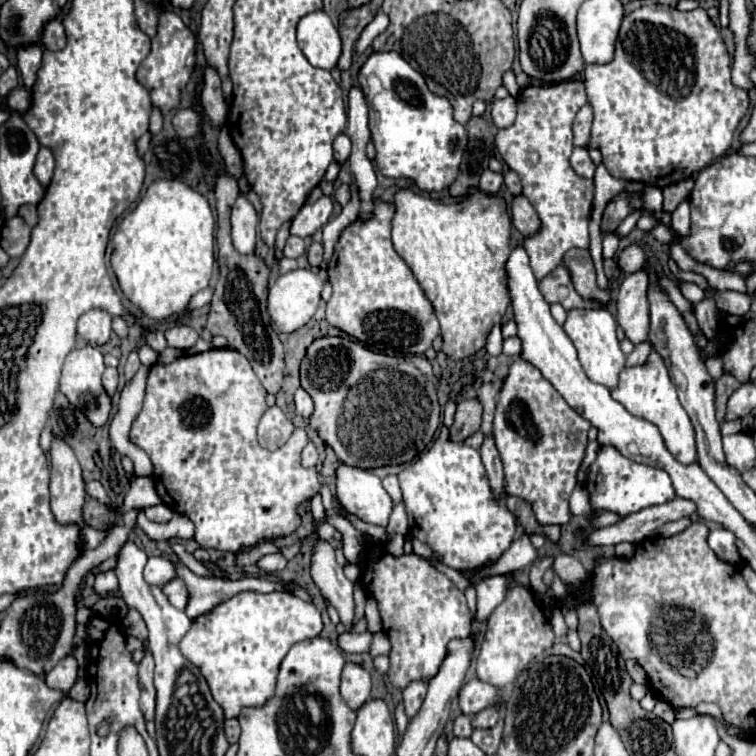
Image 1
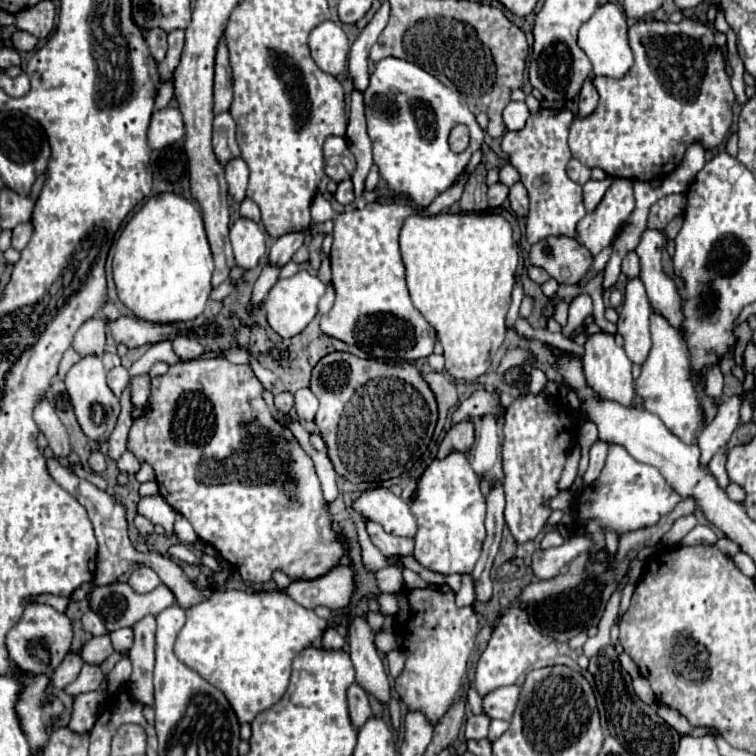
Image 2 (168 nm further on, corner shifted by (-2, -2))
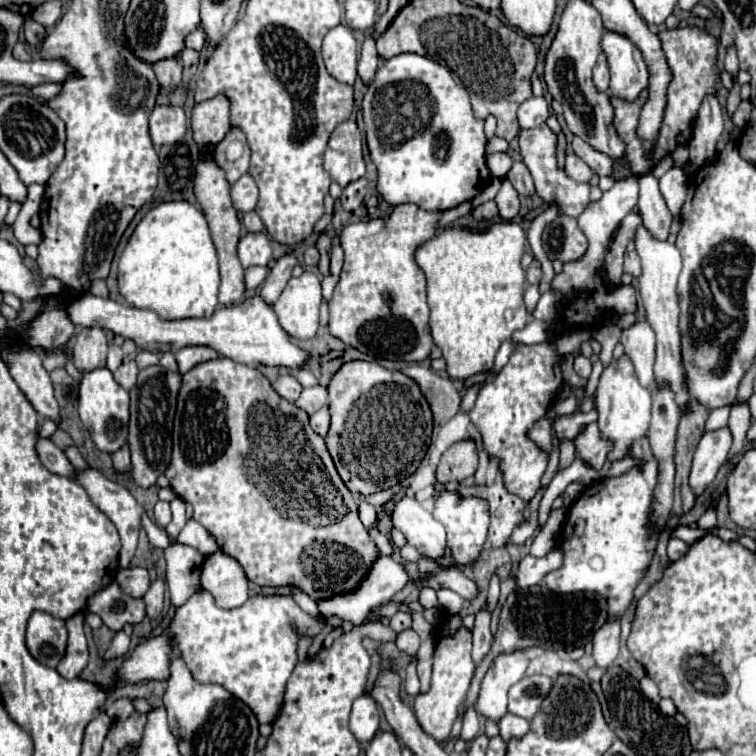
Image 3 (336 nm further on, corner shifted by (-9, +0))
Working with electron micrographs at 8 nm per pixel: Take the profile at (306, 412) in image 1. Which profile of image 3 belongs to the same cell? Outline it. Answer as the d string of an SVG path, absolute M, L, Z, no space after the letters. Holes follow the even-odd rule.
M312 386L312 388L304 388L296 406L306 410L308 416L312 416L316 410L320 410L324 404L328 404L328 392L324 386Z

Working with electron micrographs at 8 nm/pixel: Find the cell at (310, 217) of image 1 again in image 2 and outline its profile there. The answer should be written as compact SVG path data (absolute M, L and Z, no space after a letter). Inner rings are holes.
M307 230L307 232L295 232L295 234L285 234L285 236L277 238L277 242L269 250L269 264L281 268L287 262L291 262L291 256L303 246L303 240L305 240L305 236L309 232L311 230Z

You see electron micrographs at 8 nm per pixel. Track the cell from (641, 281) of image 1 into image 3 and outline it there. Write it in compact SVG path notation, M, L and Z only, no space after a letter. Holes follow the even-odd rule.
M636 320L630 328L622 330L624 352L630 356L636 376L642 386L650 386L654 382L652 366L654 366L654 348L656 348L656 336L648 320Z

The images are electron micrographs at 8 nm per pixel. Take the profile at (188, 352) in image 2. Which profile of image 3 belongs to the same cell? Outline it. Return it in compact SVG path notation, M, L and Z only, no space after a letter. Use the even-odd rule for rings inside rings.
M186 346L186 348L180 348L176 352L176 360L178 360L180 374L184 374L186 370L194 368L200 362L214 360L214 358L218 358L218 352L212 350L212 348L208 348L208 346Z

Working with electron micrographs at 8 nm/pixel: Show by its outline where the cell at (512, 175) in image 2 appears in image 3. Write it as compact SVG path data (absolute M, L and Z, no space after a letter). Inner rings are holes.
M498 152L498 154L488 156L488 158L486 158L486 164L488 164L488 170L490 170L492 176L496 176L496 178L506 178L506 174L510 172L514 160L512 160L508 154Z

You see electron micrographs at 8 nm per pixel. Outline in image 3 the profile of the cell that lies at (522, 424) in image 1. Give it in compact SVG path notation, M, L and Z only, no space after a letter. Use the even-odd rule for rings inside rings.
M544 416L544 418L540 418L540 420L536 420L534 422L534 426L526 432L528 434L528 438L534 442L534 444L538 444L546 454L550 454L552 452L552 436L554 436L554 432L552 432L552 426L550 426L550 422L548 422L548 418Z

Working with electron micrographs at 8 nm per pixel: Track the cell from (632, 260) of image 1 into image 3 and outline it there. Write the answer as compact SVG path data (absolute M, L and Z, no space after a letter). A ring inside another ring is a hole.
M628 252L628 254L624 256L624 272L632 274L632 276L636 276L636 278L642 274L640 258L638 258L638 254L636 254L636 252Z

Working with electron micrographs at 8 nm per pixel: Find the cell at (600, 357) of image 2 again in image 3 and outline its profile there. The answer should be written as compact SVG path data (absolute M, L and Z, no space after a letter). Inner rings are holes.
M626 354L614 358L602 370L596 388L596 410L598 410L598 426L602 436L614 442L614 450L608 454L608 460L622 460L626 456L628 446L636 438L646 436L646 430L650 426L650 404L652 404L652 396L646 388L640 386L634 366Z

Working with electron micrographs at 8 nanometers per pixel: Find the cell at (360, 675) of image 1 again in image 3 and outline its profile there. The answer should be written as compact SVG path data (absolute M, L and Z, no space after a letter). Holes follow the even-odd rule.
M362 694L352 704L350 730L360 742L368 742L378 732L378 708L370 694Z

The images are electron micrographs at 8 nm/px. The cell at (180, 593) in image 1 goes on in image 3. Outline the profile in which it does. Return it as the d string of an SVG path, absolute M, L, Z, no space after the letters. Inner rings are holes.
M114 580L98 590L92 598L88 598L84 612L98 614L112 632L120 632L126 624L136 626L144 620L146 604L142 598L126 594L122 586Z

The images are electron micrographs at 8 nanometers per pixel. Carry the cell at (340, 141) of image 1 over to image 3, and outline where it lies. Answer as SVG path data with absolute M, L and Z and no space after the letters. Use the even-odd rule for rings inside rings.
M346 120L336 126L324 152L324 168L344 188L346 184L364 176L362 136L354 120Z

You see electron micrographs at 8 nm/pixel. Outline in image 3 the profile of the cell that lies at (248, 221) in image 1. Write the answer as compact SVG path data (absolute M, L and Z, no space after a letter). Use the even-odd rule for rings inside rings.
M248 232L238 242L238 258L244 268L268 266L272 260L271 240L266 232Z

